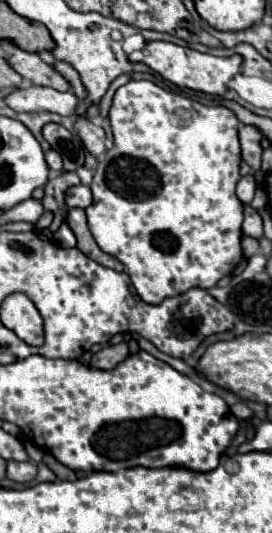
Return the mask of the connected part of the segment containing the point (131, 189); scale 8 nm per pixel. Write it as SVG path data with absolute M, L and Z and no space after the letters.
M129 81L127 85L123 85L123 87L119 87L119 89L117 89L115 99L113 99L113 107L111 107L111 111L109 111L109 121L111 121L111 129L113 129L115 145L113 145L113 149L109 149L109 151L105 153L105 159L103 159L103 161L99 161L99 165L97 165L97 169L95 169L93 183L91 183L91 191L93 191L93 205L89 205L89 207L87 207L89 229L91 229L91 233L93 233L95 241L97 241L97 245L101 247L101 251L105 251L105 253L109 253L109 255L117 257L117 259L119 259L119 261L125 265L125 269L127 269L127 273L129 273L129 277L131 277L131 281L133 281L133 285L135 285L135 289L137 289L139 297L141 297L145 303L159 303L159 301L163 301L165 297L185 293L185 291L187 291L187 289L191 289L191 287L209 289L209 287L213 287L213 285L217 285L217 281L219 281L221 277L229 275L229 273L231 273L231 271L237 267L237 263L241 261L241 257L243 257L243 253L241 253L241 237L243 237L243 233L241 233L241 223L243 223L243 203L241 203L241 201L237 199L237 195L235 195L235 187L237 187L237 181L239 181L239 177L241 177L241 175L239 175L241 147L239 147L239 139L237 139L239 121L237 121L235 113L233 113L233 111L229 111L227 107L207 107L207 105L197 103L197 101L193 101L193 99L187 99L187 97L175 95L175 93L171 93L171 91L165 91L165 89L157 87L157 85L155 85L155 83L151 83L151 81Z

